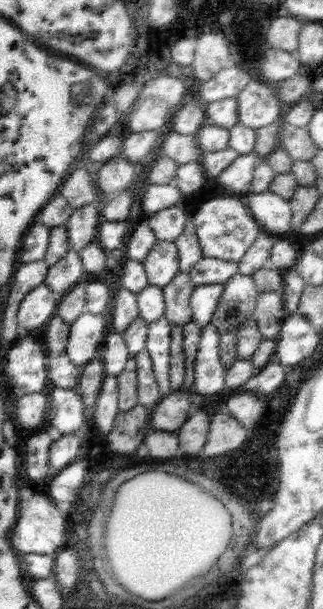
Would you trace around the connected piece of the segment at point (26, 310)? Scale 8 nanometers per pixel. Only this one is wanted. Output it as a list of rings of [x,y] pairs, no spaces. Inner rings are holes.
[[[44,282],[36,286],[19,304],[18,321],[27,332],[43,326],[56,314],[60,295],[54,293]]]

